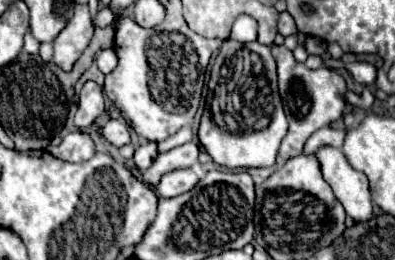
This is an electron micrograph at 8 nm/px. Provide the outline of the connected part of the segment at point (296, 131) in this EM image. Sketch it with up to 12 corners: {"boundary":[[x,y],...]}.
{"boundary":[[272,45],[290,123],[278,155],[302,153],[344,115],[346,81]]}

